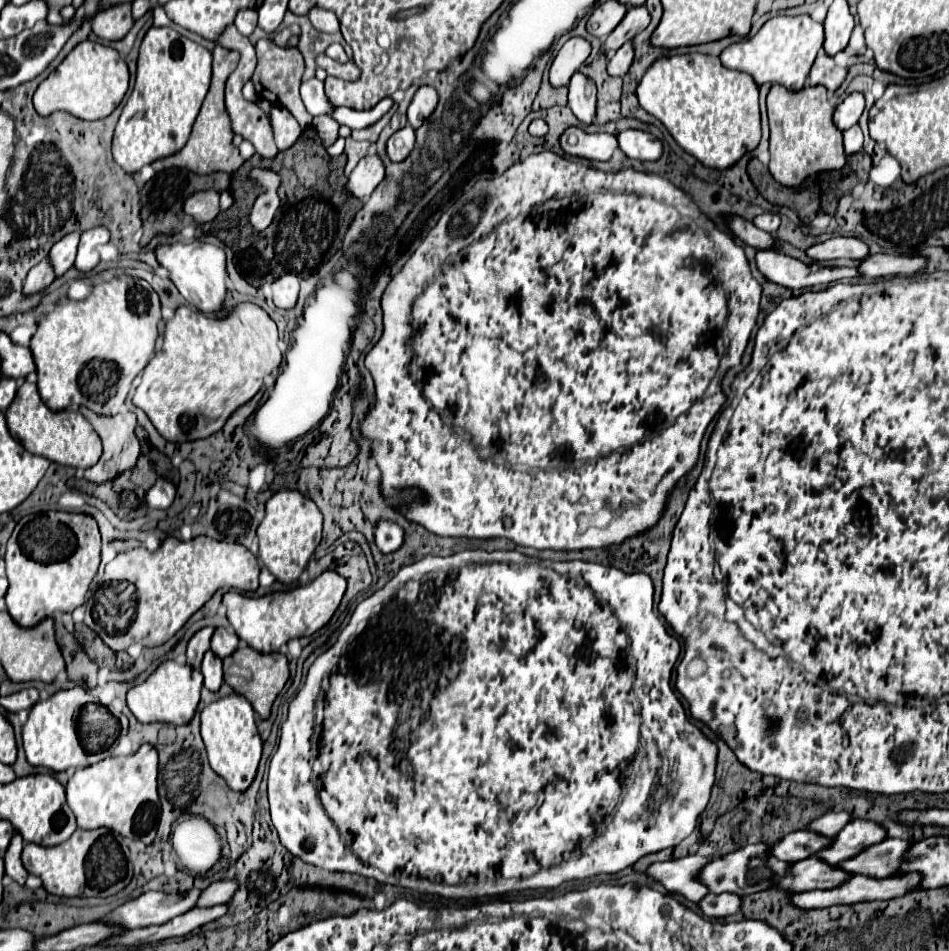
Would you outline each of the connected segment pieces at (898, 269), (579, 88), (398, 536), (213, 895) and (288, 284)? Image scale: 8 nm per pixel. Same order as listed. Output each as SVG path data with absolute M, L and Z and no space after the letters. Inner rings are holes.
M874 253L864 257L858 263L858 271L864 279L880 279L880 277L894 277L894 275L914 275L926 267L924 257L906 257L906 255L888 255L888 253Z
M574 73L568 83L568 107L586 125L596 117L596 85L582 73Z
M378 519L376 521L376 535L374 535L376 547L382 553L392 553L396 549L400 549L400 545L404 543L404 531L398 523L394 521L386 521L386 519Z
M216 881L210 887L206 887L200 893L200 899L196 901L196 907L214 907L214 905L224 905L232 893L236 891L236 883L234 881Z
M286 273L282 277L278 277L272 283L272 299L274 305L280 309L292 309L296 305L298 299L298 277L292 273Z

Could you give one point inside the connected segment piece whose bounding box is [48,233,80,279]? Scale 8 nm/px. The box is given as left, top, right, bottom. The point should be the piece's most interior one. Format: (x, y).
(63, 252)

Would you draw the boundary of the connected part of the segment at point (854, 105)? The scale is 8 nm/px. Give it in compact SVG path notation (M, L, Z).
M850 93L834 111L834 125L840 131L850 129L858 123L860 115L864 111L864 95L862 93Z

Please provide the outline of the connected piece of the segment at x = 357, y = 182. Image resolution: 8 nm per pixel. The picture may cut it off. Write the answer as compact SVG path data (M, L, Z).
M376 153L366 155L364 159L360 159L360 163L350 173L348 191L358 199L366 199L366 197L370 197L370 193L376 189L376 185L382 179L384 179L382 159Z

